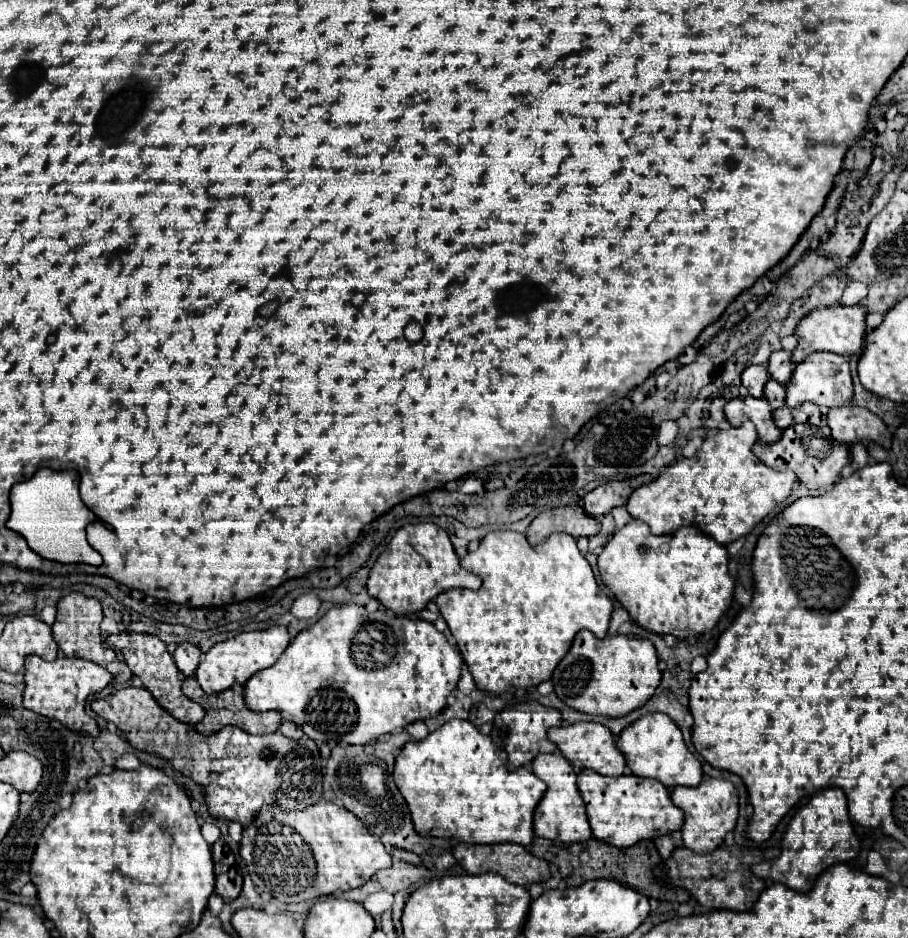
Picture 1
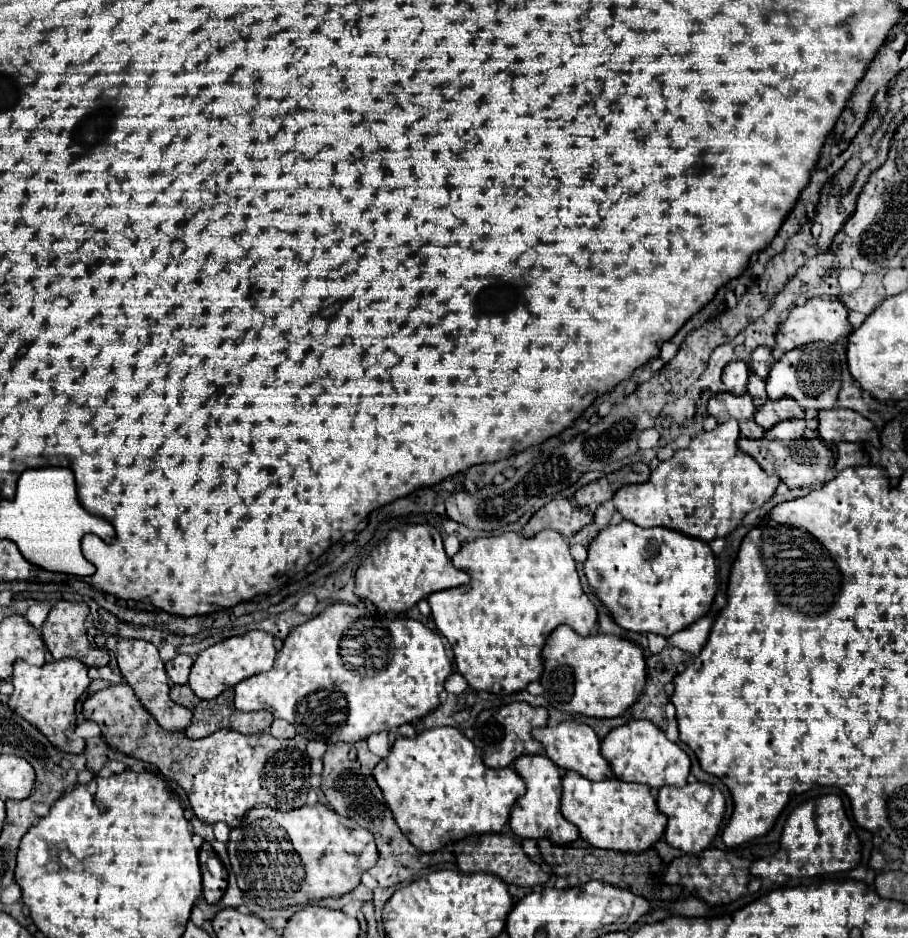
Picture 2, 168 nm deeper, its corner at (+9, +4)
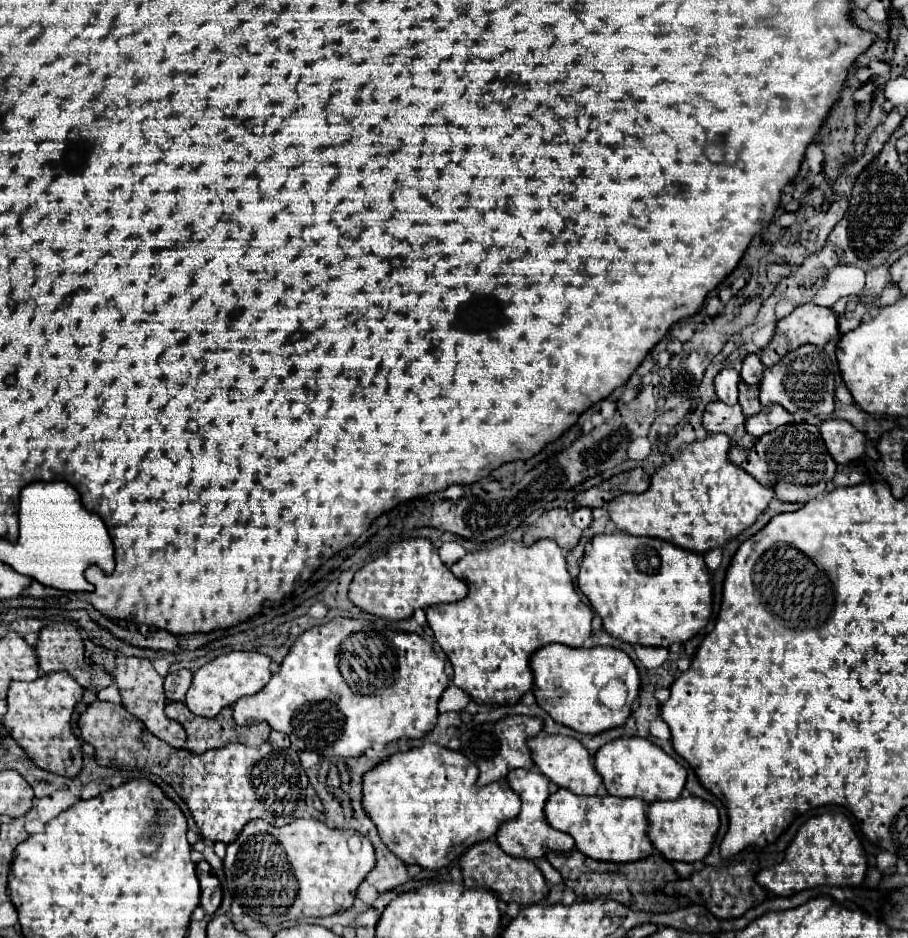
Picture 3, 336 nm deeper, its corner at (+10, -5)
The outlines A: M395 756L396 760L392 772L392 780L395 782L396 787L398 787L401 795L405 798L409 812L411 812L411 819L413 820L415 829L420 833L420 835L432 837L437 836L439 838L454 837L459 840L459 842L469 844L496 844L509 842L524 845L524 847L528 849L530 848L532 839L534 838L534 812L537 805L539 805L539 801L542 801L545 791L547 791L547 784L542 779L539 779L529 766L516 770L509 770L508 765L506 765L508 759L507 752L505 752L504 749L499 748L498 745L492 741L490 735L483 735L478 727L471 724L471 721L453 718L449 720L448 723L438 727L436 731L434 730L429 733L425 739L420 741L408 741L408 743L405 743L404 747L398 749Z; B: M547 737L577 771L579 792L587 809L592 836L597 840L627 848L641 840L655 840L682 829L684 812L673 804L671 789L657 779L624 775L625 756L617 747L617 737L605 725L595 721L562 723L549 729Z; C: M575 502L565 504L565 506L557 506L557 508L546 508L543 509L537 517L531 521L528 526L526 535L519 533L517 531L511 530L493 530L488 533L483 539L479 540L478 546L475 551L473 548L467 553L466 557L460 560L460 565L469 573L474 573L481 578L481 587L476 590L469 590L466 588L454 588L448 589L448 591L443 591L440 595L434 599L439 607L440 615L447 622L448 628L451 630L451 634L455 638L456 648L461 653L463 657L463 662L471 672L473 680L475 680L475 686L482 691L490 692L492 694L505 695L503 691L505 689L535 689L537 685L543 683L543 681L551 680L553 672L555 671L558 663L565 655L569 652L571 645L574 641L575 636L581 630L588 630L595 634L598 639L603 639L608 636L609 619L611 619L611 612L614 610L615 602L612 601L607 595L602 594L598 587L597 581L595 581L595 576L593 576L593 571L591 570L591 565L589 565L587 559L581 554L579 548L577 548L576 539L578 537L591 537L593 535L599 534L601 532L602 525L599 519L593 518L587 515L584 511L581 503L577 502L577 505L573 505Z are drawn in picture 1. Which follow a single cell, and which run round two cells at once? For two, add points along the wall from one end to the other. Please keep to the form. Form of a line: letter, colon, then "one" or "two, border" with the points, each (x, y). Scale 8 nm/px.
A: one
B: two, border (577, 771), (583, 768), (592, 768), (605, 775), (616, 776), (623, 774)
C: two, border (526, 535), (526, 540), (532, 544), (537, 544), (558, 531), (568, 533), (575, 539)

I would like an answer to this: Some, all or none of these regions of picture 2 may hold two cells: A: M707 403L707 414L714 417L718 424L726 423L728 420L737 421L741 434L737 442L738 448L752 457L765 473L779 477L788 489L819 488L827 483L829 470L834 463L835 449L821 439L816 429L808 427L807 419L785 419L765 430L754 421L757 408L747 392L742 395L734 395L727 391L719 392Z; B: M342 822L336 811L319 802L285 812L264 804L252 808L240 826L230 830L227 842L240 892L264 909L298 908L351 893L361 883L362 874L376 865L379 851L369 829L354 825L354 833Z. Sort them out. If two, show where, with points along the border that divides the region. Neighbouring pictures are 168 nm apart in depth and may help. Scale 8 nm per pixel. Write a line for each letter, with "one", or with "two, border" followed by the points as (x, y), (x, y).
A: two, border (765, 430), (763, 435), (756, 439), (741, 436)
B: one

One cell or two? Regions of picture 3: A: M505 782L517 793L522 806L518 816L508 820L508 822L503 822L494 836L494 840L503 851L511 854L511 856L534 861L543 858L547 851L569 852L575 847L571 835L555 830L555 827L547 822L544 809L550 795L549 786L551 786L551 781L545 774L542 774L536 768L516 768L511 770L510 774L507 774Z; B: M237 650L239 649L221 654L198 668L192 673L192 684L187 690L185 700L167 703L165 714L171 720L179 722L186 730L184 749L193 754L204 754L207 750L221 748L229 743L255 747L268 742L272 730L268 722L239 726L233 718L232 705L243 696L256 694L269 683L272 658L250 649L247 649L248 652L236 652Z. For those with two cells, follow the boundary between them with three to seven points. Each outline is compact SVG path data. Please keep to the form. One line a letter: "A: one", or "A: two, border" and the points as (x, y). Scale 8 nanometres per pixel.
A: one
B: two, border (184, 700), (184, 703), (194, 713), (205, 717), (215, 715), (226, 705), (231, 707)

